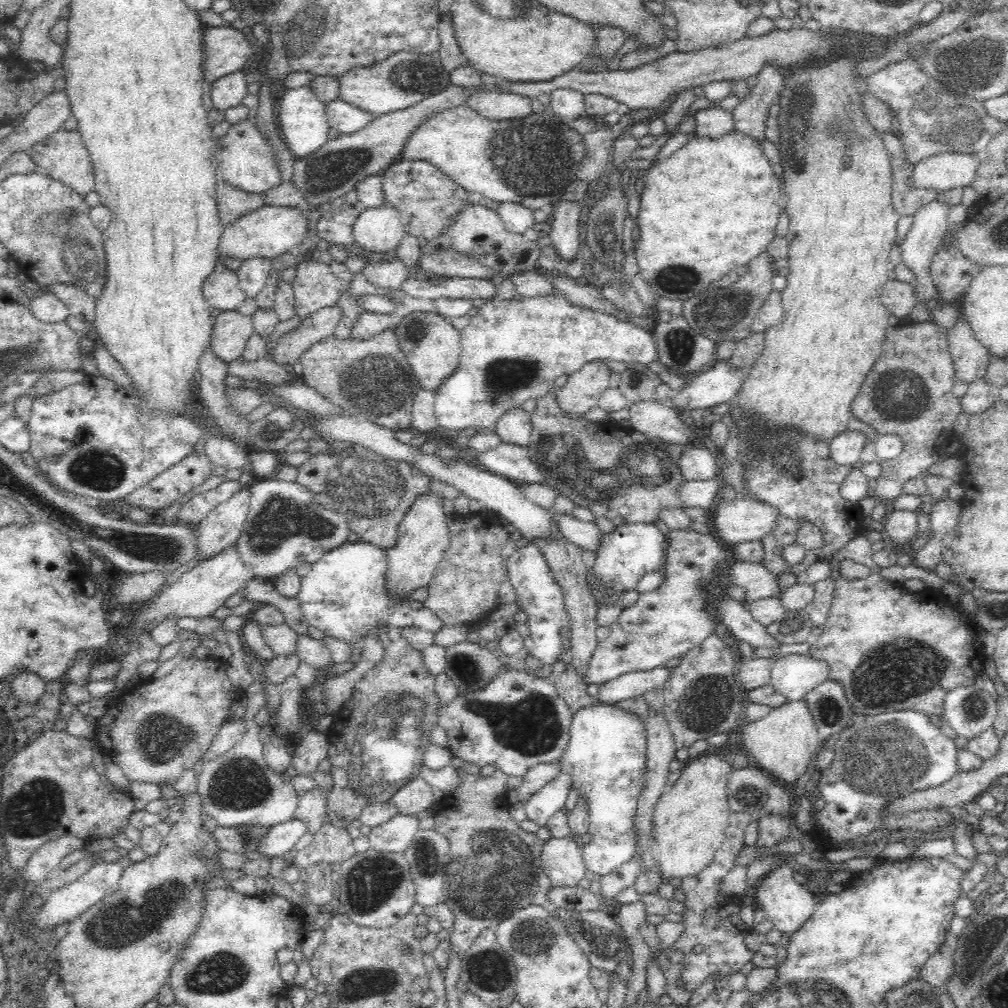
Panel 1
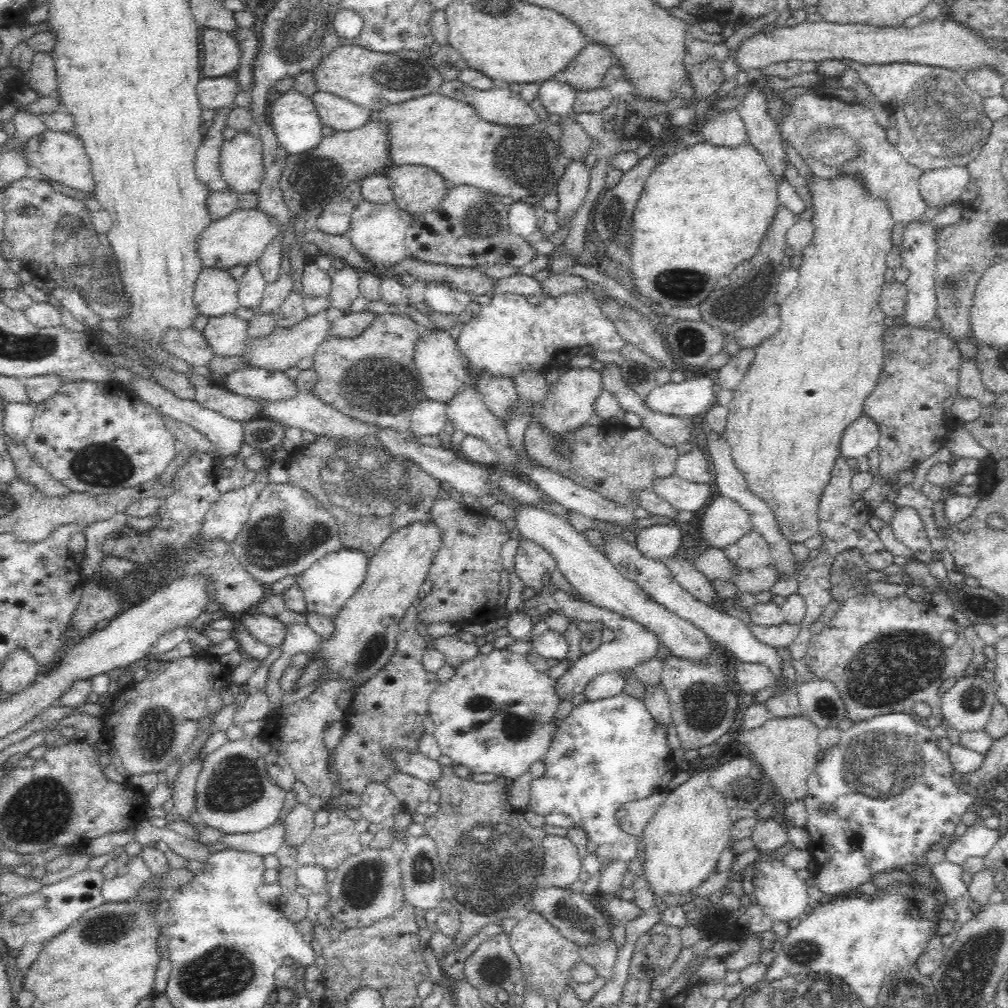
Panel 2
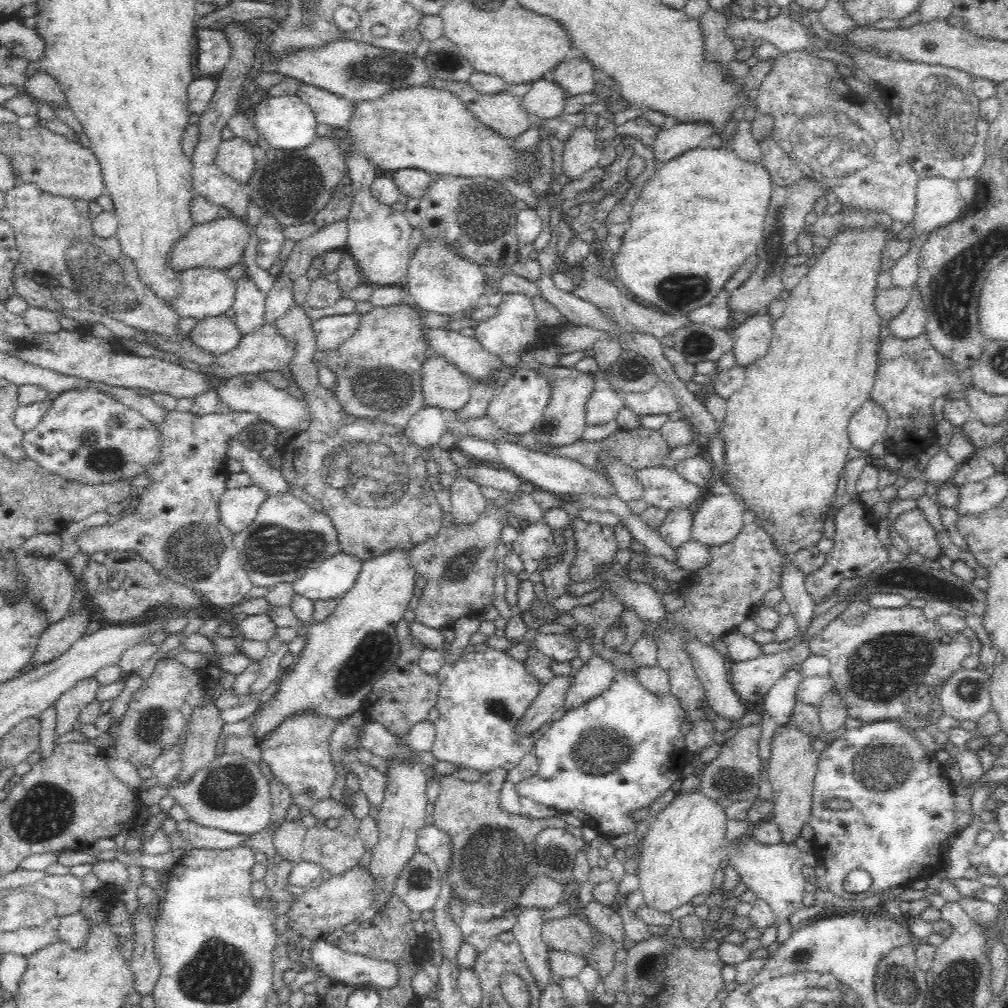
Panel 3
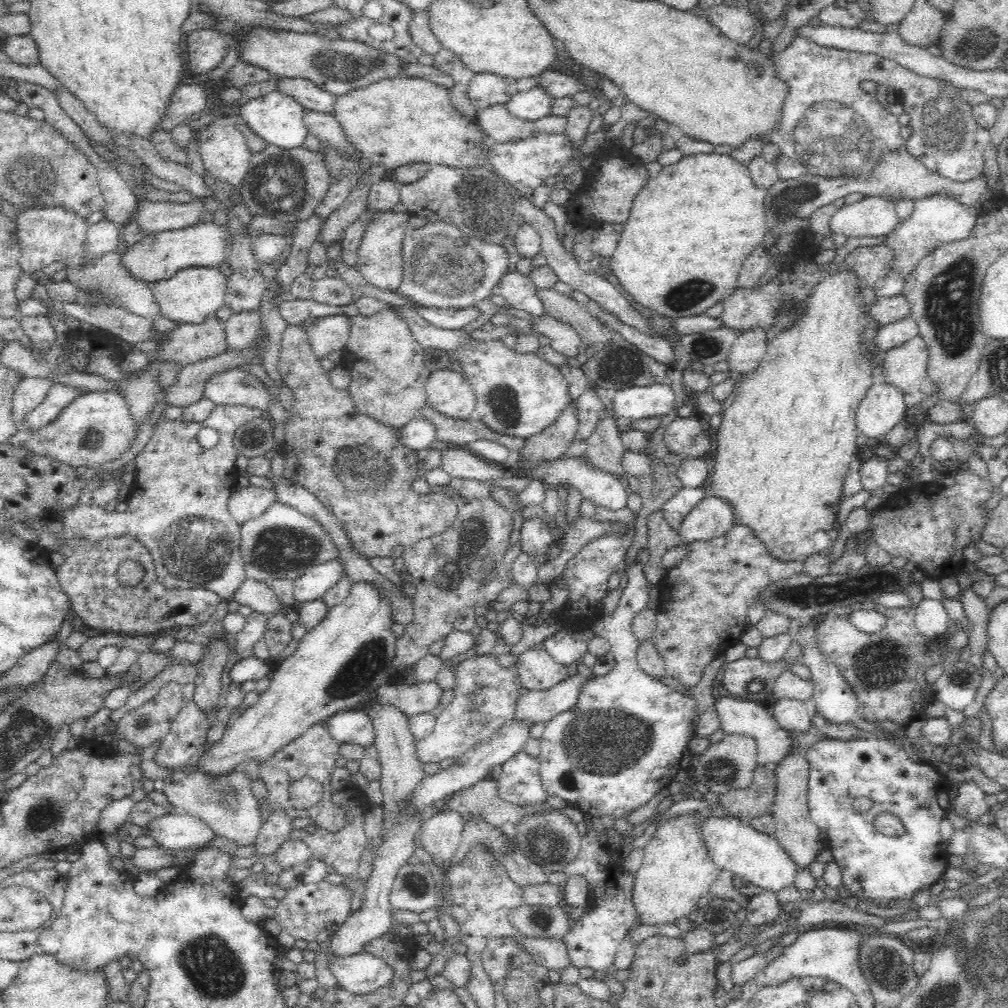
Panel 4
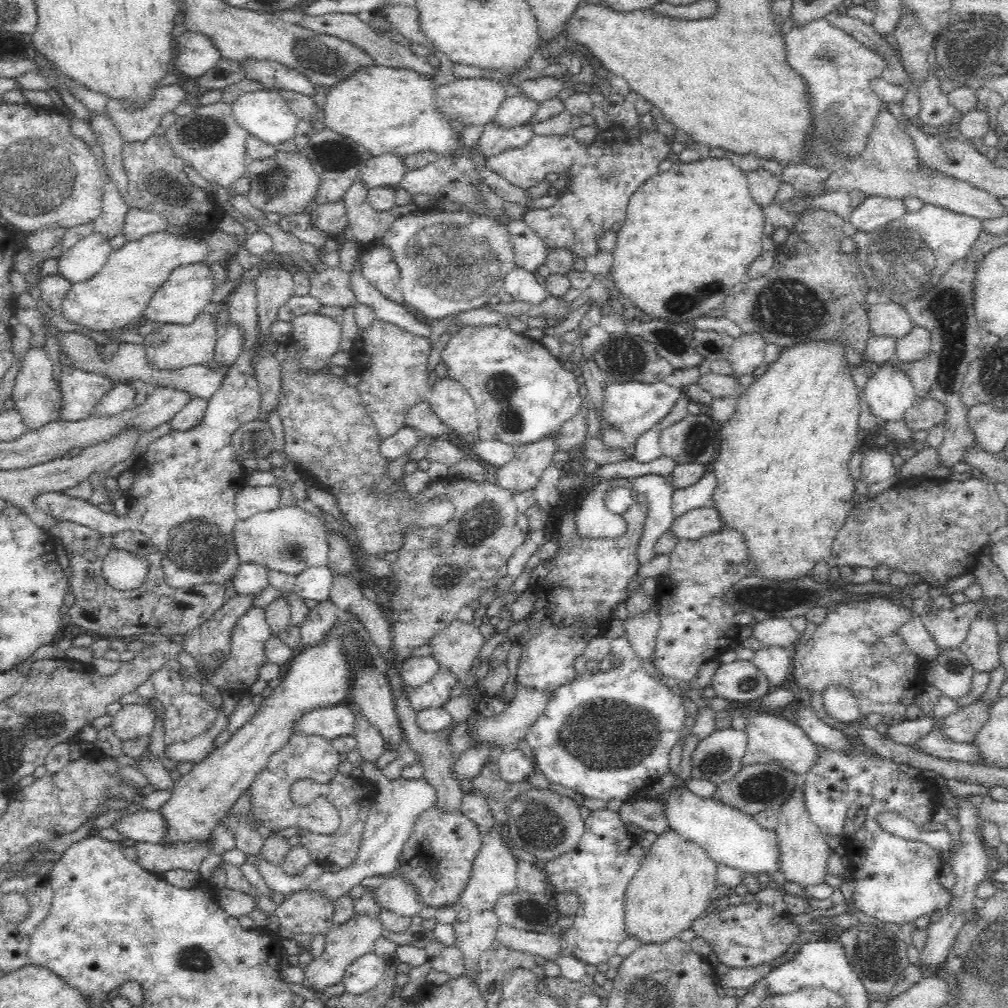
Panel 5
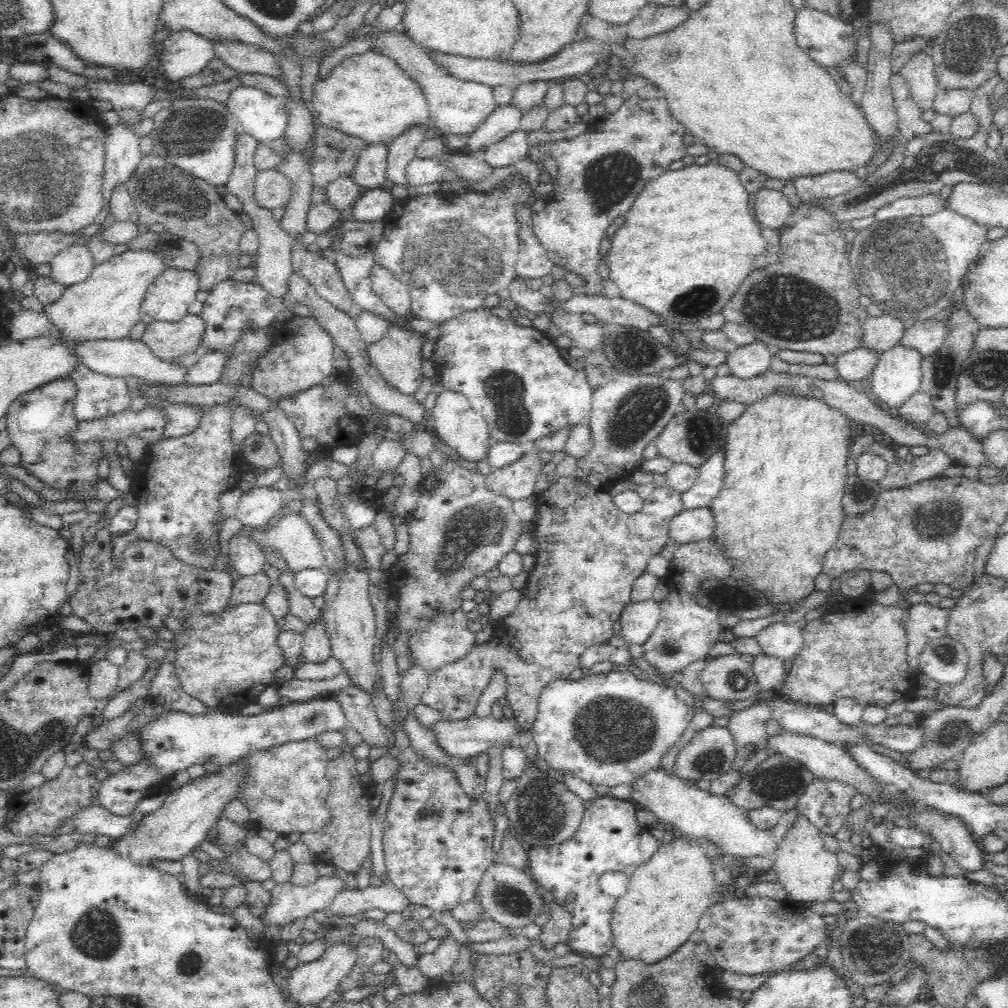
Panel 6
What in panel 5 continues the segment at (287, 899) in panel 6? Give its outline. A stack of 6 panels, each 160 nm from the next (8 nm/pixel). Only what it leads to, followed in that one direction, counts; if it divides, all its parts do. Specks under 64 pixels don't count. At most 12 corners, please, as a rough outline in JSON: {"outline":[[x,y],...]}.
{"outline":[[364,761],[379,791],[357,858],[308,889],[332,901],[365,878],[391,874],[416,819],[437,802],[424,777],[386,778]]}

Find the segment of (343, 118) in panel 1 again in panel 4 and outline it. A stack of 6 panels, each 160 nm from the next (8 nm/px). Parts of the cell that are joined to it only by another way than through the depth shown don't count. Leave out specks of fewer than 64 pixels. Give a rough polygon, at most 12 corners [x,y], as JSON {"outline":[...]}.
{"outline":[[277,77],[305,109],[333,115],[336,96],[305,78]]}

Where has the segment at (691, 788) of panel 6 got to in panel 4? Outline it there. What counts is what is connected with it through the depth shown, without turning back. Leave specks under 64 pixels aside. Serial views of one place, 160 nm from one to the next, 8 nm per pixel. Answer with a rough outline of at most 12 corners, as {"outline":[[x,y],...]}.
{"outline":[[704,817],[711,862],[766,892],[798,866],[773,836],[738,817]]}

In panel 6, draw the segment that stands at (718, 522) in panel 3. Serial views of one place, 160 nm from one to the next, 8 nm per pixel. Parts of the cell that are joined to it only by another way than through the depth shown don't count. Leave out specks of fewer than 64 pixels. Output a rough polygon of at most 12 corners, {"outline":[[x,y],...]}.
{"outline":[[709,507],[682,510],[669,525],[679,545],[714,537]]}

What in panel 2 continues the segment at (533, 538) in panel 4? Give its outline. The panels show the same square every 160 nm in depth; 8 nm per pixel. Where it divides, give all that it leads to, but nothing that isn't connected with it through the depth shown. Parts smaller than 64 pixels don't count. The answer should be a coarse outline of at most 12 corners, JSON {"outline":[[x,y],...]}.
{"outline":[[520,538],[514,572],[536,595],[552,593],[556,560]]}

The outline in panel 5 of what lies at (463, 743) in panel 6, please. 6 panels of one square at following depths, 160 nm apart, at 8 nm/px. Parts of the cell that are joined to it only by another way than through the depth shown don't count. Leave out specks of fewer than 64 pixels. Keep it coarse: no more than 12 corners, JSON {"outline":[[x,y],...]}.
{"outline":[[520,684],[501,713],[472,720],[473,744],[525,738],[553,695]]}

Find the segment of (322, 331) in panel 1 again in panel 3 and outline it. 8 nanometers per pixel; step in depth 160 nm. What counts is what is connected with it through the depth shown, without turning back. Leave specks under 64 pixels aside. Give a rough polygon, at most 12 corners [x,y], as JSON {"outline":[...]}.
{"outline":[[274,324],[217,355],[208,376],[278,371],[295,355]]}

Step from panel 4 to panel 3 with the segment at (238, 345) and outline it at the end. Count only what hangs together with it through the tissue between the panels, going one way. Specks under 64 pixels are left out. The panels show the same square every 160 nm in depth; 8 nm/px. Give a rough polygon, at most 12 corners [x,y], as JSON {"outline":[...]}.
{"outline":[[235,281],[234,321],[243,335],[264,325],[266,292]]}

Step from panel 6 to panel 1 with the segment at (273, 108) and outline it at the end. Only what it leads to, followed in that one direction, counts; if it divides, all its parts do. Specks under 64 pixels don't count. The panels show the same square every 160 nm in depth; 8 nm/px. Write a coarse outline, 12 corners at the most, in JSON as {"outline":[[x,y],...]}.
{"outline":[[309,85],[286,89],[277,124],[297,159],[329,141],[331,126]]}

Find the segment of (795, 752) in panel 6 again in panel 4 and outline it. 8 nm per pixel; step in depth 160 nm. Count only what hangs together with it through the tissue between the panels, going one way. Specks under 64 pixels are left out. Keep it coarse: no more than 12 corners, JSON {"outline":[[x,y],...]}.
{"outline":[[714,698],[725,734],[757,742],[760,765],[776,766],[792,740],[767,705]]}

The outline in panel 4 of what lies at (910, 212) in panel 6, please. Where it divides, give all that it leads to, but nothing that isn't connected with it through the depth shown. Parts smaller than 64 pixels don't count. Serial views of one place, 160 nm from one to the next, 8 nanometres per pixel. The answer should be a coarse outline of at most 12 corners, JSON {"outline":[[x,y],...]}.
{"outline":[[865,196],[838,208],[827,234],[889,235],[900,223],[892,200]]}

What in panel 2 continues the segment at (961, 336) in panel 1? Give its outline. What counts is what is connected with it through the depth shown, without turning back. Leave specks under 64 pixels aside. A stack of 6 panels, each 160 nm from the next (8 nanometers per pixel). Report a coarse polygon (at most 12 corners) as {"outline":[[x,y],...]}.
{"outline":[[976,354],[960,358],[958,391],[983,406],[997,394],[982,383]]}

